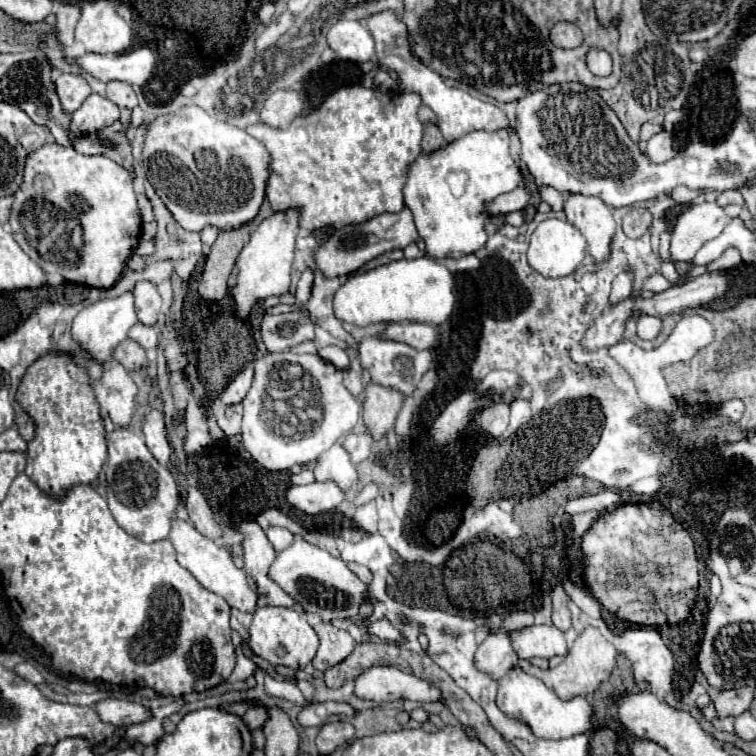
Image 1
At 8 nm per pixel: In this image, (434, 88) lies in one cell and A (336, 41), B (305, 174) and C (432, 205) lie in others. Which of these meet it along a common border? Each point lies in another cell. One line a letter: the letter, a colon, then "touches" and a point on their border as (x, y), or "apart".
A: touches (373, 38)
B: touches (412, 92)
C: touches (492, 131)

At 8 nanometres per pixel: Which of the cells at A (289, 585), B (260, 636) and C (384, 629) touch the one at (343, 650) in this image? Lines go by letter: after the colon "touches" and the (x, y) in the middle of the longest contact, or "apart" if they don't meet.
A: touches (331, 622)
B: touches (318, 643)
C: apart

